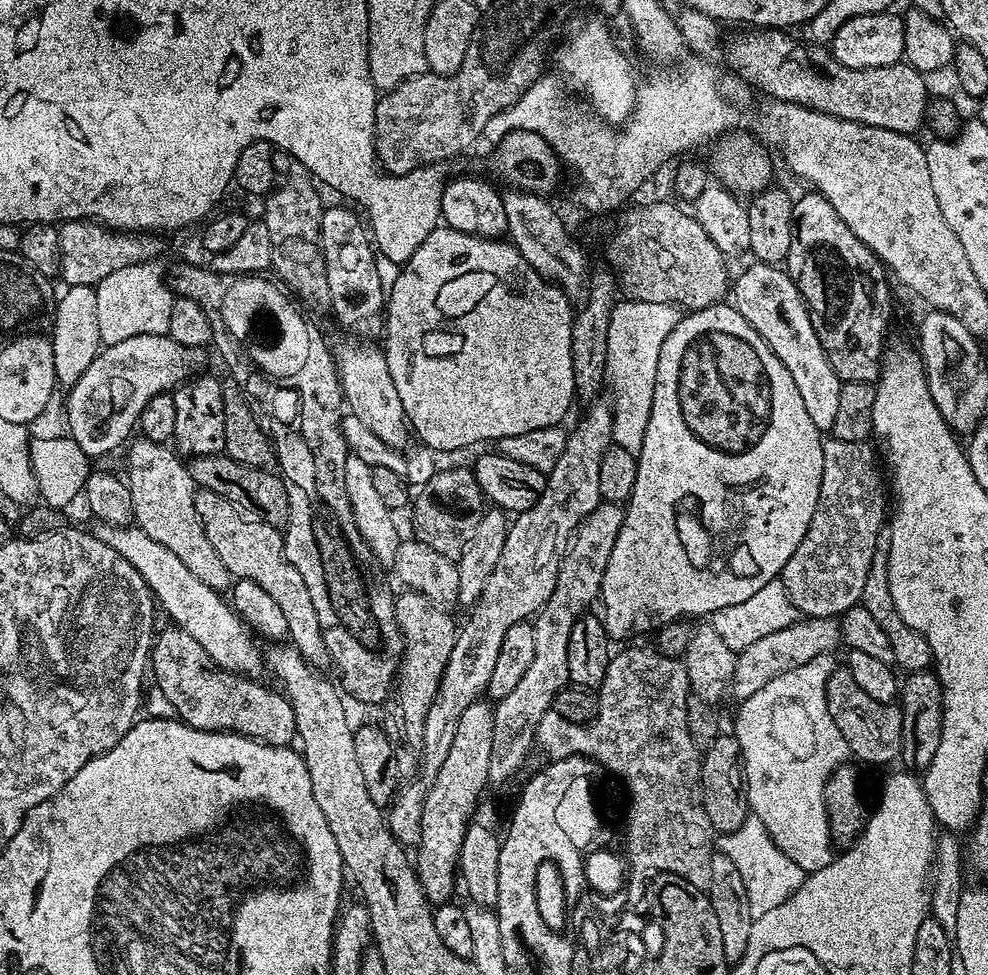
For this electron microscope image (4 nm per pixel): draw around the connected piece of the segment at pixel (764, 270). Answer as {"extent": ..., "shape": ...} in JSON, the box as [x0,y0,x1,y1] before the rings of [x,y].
{"extent":[730,262,842,434],"shape":[[[752,262],[737,280],[735,277],[730,296],[742,318],[746,318],[746,322],[750,322],[754,330],[758,330],[772,353],[784,363],[786,370],[790,370],[798,394],[802,394],[802,402],[806,402],[806,414],[810,414],[816,429],[821,434],[831,433],[834,418],[838,415],[838,394],[842,381],[834,366],[830,366],[822,350],[822,342],[818,342],[808,305],[800,297],[800,292],[788,277],[787,271],[775,264]]]}

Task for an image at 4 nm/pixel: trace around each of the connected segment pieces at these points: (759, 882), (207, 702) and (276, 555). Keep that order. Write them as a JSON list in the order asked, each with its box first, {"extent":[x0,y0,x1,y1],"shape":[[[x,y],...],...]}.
[{"extent":[718,814,806,918],"shape":[[[749,814],[746,822],[742,822],[742,826],[733,832],[723,833],[719,837],[718,848],[726,854],[726,858],[730,858],[730,862],[734,862],[734,866],[738,866],[742,883],[746,885],[750,914],[754,918],[766,914],[766,910],[774,910],[774,906],[782,906],[782,902],[786,902],[786,898],[790,898],[790,894],[802,886],[806,873],[800,869],[798,862],[786,858],[786,854],[778,850],[766,826],[762,826],[762,822],[754,815]]]},{"extent":[150,626,296,746],"shape":[[[175,626],[161,627],[155,633],[152,642],[152,655],[150,657],[150,676],[156,679],[162,695],[168,699],[168,704],[173,708],[175,715],[183,723],[192,728],[202,728],[206,732],[230,732],[241,736],[249,736],[251,740],[259,740],[262,744],[275,744],[288,746],[293,743],[296,736],[296,715],[292,704],[283,691],[271,692],[261,681],[249,678],[243,674],[224,671],[213,662],[198,644],[197,639],[186,634],[185,630]]]},{"extent":[194,489,325,662],"shape":[[[199,489],[194,496],[194,510],[200,520],[210,546],[222,558],[229,577],[236,580],[249,579],[262,586],[263,590],[278,602],[282,614],[286,614],[286,626],[290,642],[309,662],[316,662],[319,656],[325,655],[324,643],[320,629],[316,626],[316,615],[310,602],[310,590],[302,582],[302,574],[290,566],[284,553],[284,538],[279,527],[262,521],[257,516],[249,515],[226,498],[211,493],[208,489]]]}]

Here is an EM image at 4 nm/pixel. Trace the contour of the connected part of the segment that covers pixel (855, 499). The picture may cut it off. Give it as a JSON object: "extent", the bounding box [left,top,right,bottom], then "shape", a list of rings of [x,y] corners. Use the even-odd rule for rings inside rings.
{"extent":[782,438,886,618],"shape":[[[835,438],[824,440],[818,506],[814,510],[814,518],[810,518],[806,538],[802,538],[782,573],[787,599],[797,613],[805,617],[836,618],[860,604],[872,560],[878,555],[876,539],[880,536],[880,527],[886,524],[886,476],[880,473],[877,449],[870,445],[868,442],[842,442]]]}

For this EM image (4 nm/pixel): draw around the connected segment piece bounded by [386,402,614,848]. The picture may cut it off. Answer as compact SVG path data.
M589 403L588 413L577 422L576 429L568 432L566 450L562 450L554 470L546 473L548 484L542 498L538 498L538 502L534 502L530 510L519 513L509 523L498 564L486 578L481 596L469 609L468 618L457 631L454 649L448 655L439 690L426 716L420 769L412 778L414 780L411 784L404 785L395 794L390 808L386 810L388 829L405 847L410 848L419 843L425 796L432 788L442 763L446 762L454 740L454 730L457 729L463 711L487 691L496 672L497 660L504 649L508 629L527 617L533 617L550 598L560 571L561 557L569 551L574 533L602 503L598 486L599 466L602 456L614 443L613 405L600 403Z

